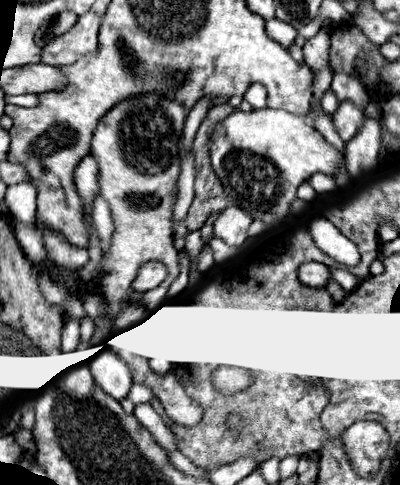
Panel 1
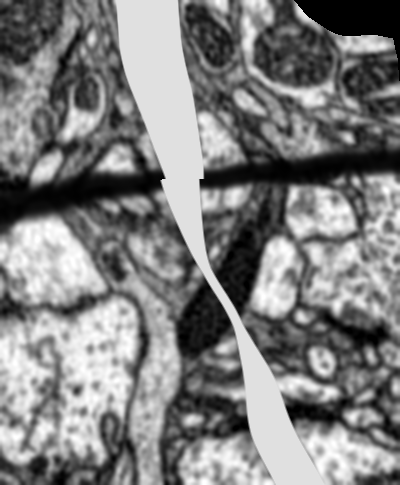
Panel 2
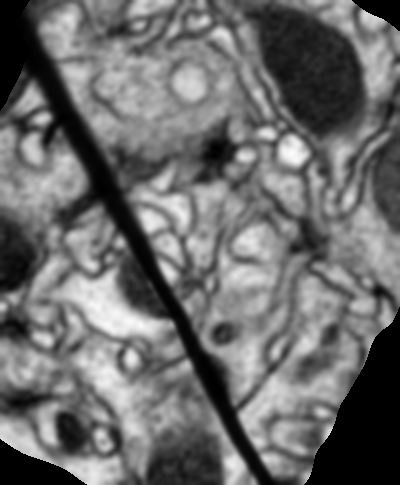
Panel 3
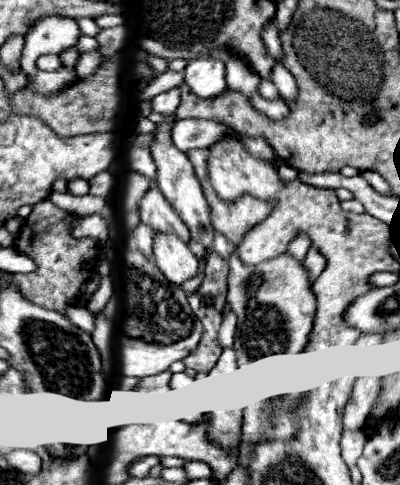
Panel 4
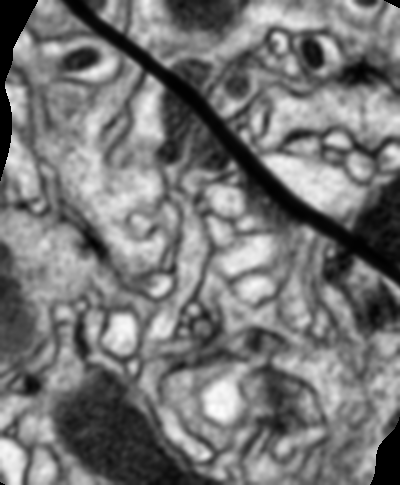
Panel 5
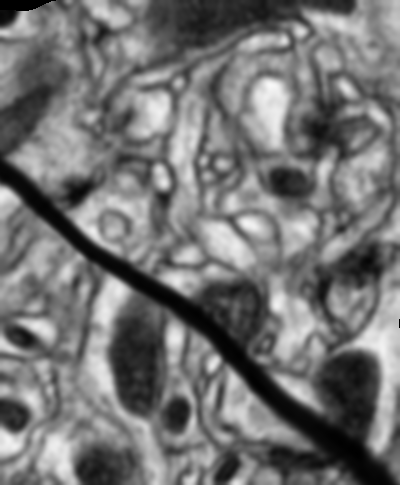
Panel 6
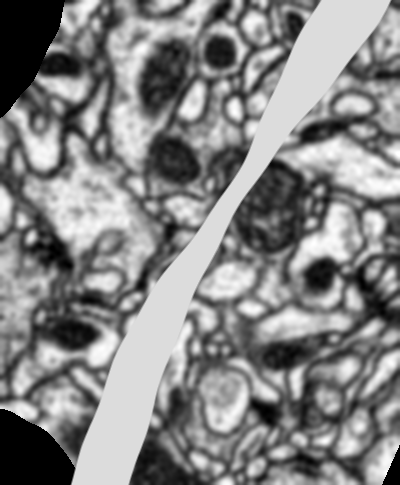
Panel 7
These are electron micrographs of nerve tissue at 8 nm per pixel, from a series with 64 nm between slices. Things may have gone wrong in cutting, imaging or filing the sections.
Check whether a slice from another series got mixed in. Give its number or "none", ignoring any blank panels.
2

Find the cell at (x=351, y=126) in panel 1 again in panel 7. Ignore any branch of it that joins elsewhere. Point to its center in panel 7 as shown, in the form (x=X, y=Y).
(x=397, y=148)

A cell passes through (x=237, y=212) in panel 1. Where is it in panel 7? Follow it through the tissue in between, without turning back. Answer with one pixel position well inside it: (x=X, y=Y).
(x=190, y=211)

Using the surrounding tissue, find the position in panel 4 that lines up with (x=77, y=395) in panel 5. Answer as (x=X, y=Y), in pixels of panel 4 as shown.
(x=212, y=9)

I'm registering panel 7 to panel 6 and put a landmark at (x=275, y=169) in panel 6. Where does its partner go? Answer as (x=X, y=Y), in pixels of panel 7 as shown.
(x=254, y=365)

